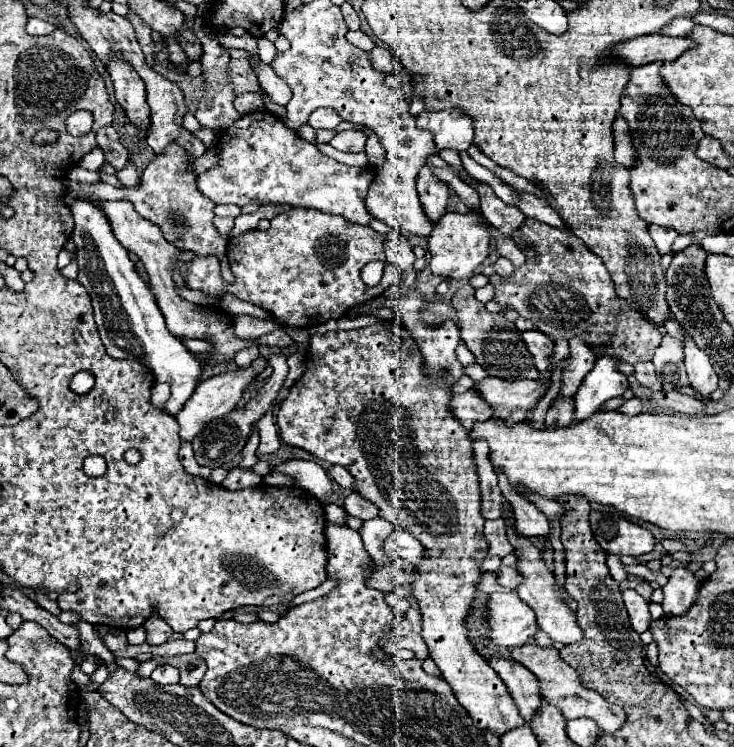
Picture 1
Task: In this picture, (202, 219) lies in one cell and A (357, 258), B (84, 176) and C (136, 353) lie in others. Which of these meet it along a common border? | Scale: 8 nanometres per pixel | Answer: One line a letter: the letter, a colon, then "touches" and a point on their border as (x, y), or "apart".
A: touches (207, 255)
B: touches (82, 182)
C: touches (83, 198)

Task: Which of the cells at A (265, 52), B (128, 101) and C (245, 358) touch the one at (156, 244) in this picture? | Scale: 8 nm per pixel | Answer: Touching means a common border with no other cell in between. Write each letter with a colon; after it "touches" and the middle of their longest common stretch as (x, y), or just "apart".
A: apart
B: apart
C: touches (244, 348)

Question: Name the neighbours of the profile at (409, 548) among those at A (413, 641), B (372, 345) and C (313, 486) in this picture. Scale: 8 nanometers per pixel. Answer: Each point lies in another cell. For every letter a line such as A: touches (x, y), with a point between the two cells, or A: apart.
A: apart
B: touches (418, 543)
C: apart

